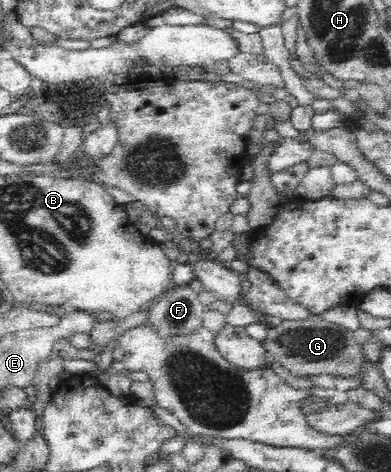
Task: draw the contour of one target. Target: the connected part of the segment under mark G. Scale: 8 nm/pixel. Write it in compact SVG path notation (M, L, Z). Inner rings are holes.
M314 315L304 320L284 320L278 326L270 326L266 330L266 338L262 341L265 351L271 360L278 361L294 376L330 376L361 378L359 371L361 362L366 358L362 344L372 339L372 331L360 327L354 332L336 326Z

